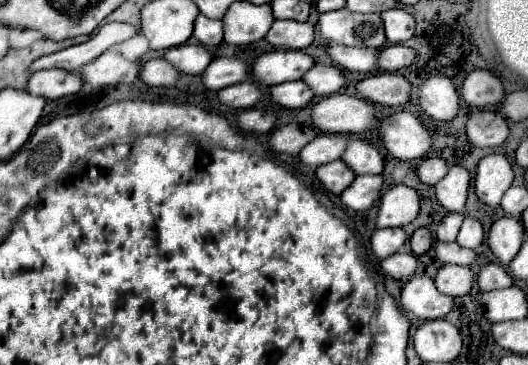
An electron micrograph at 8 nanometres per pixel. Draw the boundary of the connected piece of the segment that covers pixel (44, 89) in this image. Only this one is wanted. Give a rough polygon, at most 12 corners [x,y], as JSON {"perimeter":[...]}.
{"perimeter":[[62,69],[36,71],[26,91],[46,101],[82,89],[80,75]]}

